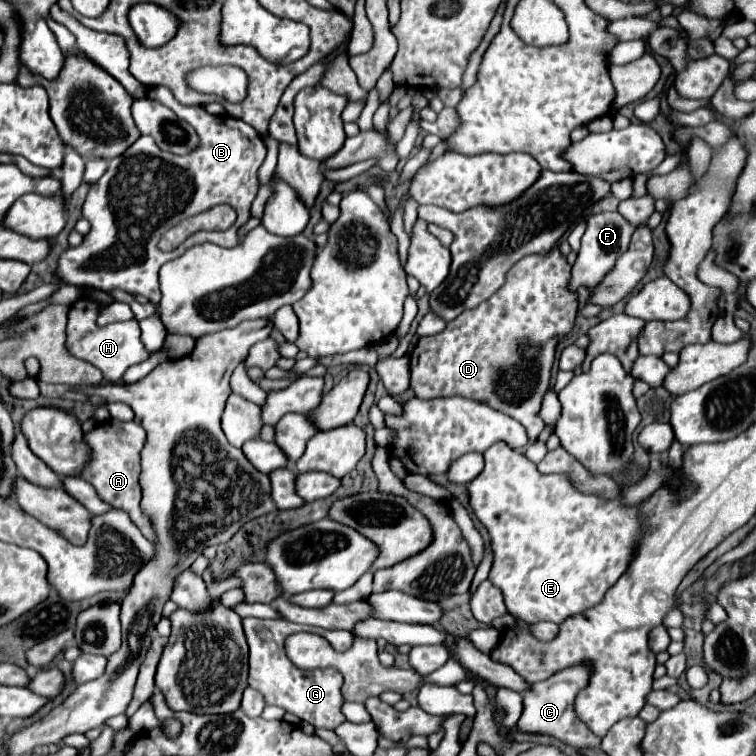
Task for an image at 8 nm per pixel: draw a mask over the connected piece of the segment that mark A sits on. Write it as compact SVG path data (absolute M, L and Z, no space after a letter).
M109 419L105 423L99 423L95 429L85 433L85 443L91 449L91 459L85 465L85 471L81 471L81 477L91 483L97 491L97 497L111 507L123 509L131 515L131 520L143 531L145 537L151 541L157 541L157 535L153 531L151 519L141 511L141 485L139 485L139 473L141 473L141 449L145 445L145 429L137 421L119 421Z

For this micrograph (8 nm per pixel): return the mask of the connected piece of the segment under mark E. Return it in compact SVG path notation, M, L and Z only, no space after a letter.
M495 443L483 453L483 471L467 483L469 505L475 517L485 525L491 537L493 567L489 579L503 591L505 605L511 615L527 621L553 621L563 623L567 617L577 615L595 603L601 603L603 595L625 573L629 563L637 555L637 547L645 533L645 525L639 519L639 505L625 507L623 491L633 485L633 473L627 481L619 483L619 495L615 499L603 499L597 495L585 495L577 491L567 475L541 475L537 465L523 453L517 453L507 443Z

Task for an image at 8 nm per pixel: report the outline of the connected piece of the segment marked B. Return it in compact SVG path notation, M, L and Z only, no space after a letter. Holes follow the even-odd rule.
M153 87L147 95L189 123L199 133L201 145L197 151L181 157L161 151L149 139L137 139L125 155L111 159L105 175L91 187L83 205L83 217L89 219L91 233L85 235L85 241L79 247L69 247L59 257L57 275L61 281L75 287L93 287L101 291L119 287L131 295L141 293L157 305L161 301L157 273L163 263L203 241L221 247L235 247L239 243L237 229L249 219L251 203L259 191L257 169L261 167L267 149L261 135L239 119L211 115L203 107L185 107L177 103L167 87ZM243 131L249 131L249 137L245 137ZM221 203L227 203L237 211L235 225L227 231L211 231L209 235L203 231L193 233L177 249L169 253L159 251L157 243L165 231L179 221Z

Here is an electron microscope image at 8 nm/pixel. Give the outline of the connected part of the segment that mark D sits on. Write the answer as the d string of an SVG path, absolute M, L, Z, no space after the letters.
M553 249L549 255L523 257L509 271L507 283L489 301L457 315L457 319L447 323L445 331L419 339L417 347L411 353L409 387L421 399L461 395L475 401L483 401L489 407L517 419L525 427L529 441L533 443L545 427L539 415L539 407L543 393L549 389L555 345L563 335L571 331L577 315L577 293L571 293L567 289L569 277L571 265L559 253L559 249Z

